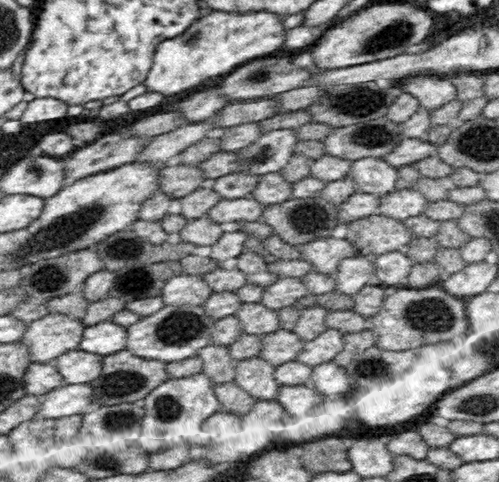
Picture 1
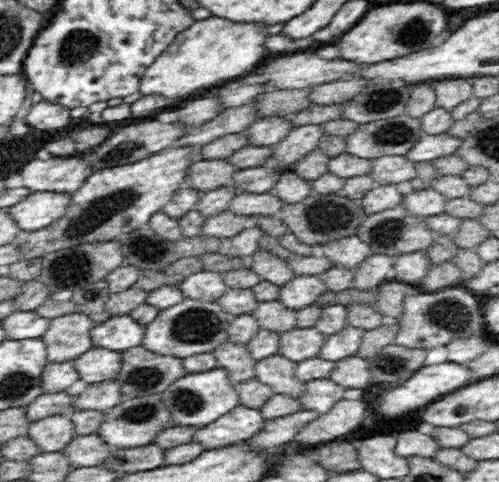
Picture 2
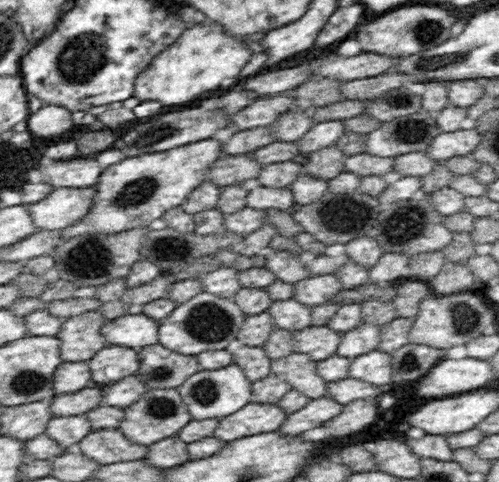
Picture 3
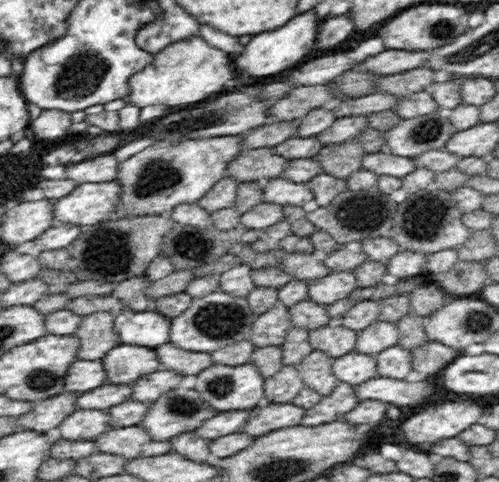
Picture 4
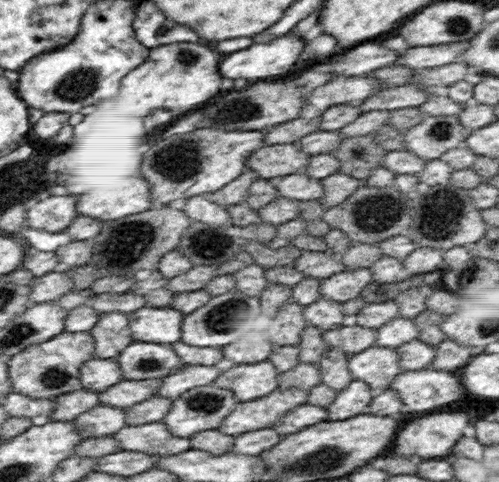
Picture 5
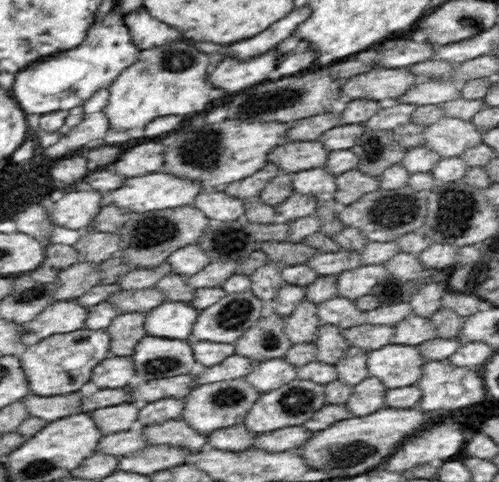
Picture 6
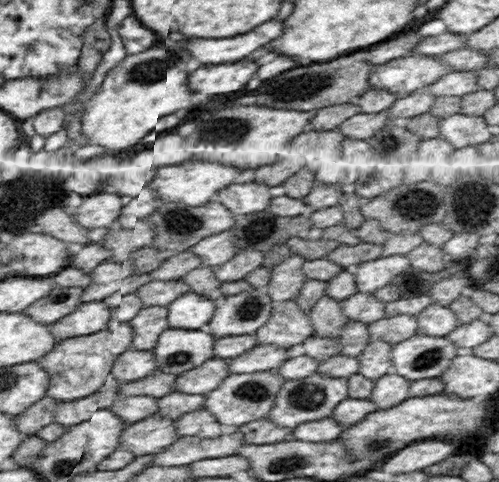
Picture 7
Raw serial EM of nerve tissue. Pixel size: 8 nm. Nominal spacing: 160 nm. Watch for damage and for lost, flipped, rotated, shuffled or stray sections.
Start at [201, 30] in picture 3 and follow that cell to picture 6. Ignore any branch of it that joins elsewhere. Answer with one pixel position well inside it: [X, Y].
[170, 81]

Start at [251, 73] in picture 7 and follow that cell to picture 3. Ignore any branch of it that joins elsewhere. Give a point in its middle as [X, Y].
[285, 42]

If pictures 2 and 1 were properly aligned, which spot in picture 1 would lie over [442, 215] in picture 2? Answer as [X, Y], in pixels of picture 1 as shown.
[439, 216]

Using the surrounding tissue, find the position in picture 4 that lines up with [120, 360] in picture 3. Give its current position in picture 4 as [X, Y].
[120, 360]

